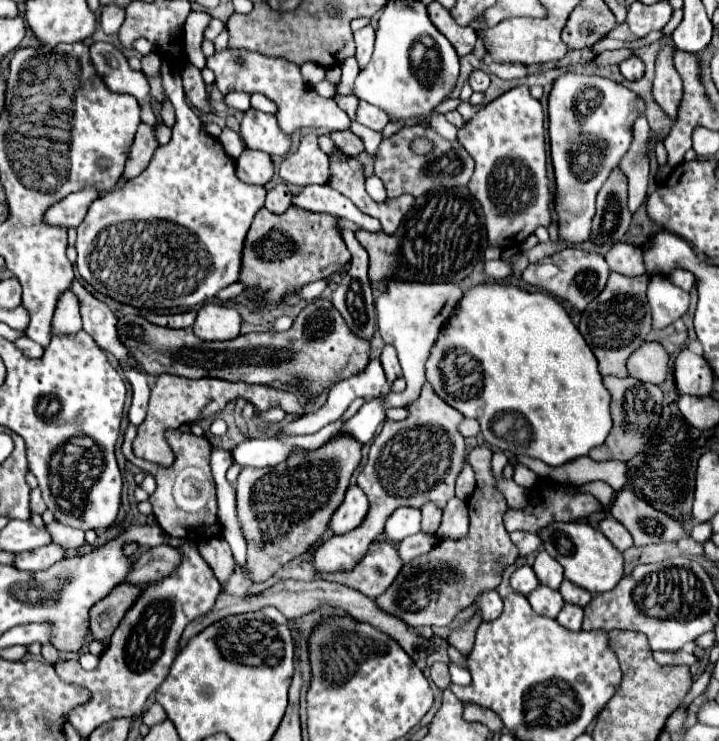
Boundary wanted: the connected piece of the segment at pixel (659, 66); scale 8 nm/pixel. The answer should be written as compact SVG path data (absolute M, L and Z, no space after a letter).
M665 42L657 52L653 98L669 118L675 118L681 96L683 96L683 84L681 76L673 66L673 46Z

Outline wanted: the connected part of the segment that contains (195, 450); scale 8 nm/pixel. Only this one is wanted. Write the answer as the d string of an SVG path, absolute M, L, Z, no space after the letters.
M129 426L125 432L125 438L123 438L121 452L129 462L133 462L137 468L151 474L157 480L157 490L149 496L149 502L153 504L153 514L155 514L159 526L165 530L165 534L183 538L193 544L199 544L201 538L213 538L213 536L221 534L221 524L217 518L215 482L213 482L211 468L209 468L211 444L203 436L195 436L195 434L179 432L179 430L169 430L167 438L169 438L169 444L175 452L175 462L173 462L173 466L165 468L165 466L157 466L149 460L137 458L133 454L131 444L133 444L135 434L137 434L137 428Z

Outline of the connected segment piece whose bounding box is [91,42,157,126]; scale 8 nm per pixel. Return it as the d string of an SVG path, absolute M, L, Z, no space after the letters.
M95 42L91 46L91 60L111 92L135 96L141 106L141 120L151 126L157 124L157 118L151 110L149 82L143 72L131 70L131 66L127 64L127 58L121 54L121 50L117 50L113 44Z

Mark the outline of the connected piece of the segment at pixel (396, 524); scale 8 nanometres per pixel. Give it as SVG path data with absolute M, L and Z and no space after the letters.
M397 508L385 524L385 534L391 542L401 542L403 538L417 534L419 530L421 530L419 508Z

